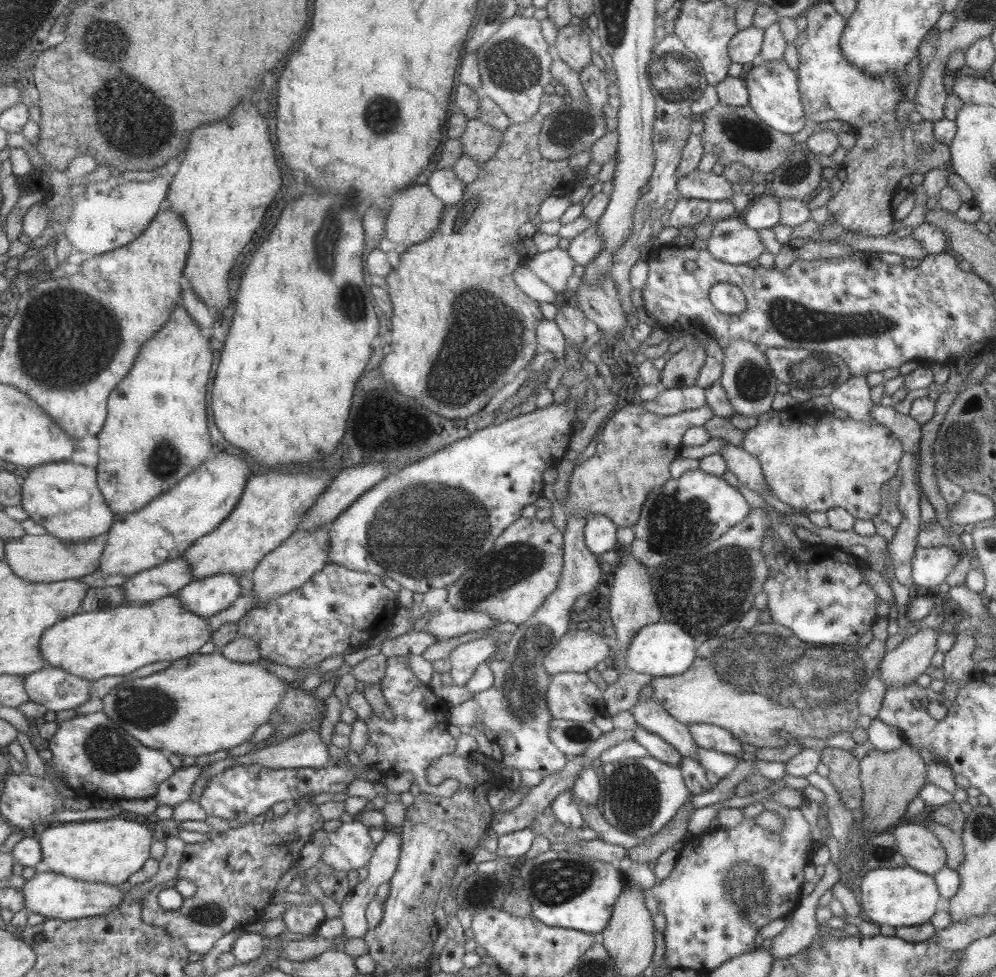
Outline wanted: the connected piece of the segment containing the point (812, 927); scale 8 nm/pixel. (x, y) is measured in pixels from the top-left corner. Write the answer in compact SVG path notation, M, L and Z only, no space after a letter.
M829 861L824 865L824 873L813 884L814 889L806 895L800 895L796 907L792 910L791 921L781 932L772 938L769 950L773 960L797 955L813 942L819 924L815 921L815 909L818 898L832 883L837 883L838 869Z

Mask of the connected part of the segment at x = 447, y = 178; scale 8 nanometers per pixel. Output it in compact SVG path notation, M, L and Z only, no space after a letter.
M435 169L431 172L431 175L429 175L425 185L429 187L433 196L438 198L444 204L445 209L451 208L451 206L460 201L461 195L466 187L466 184L463 184L451 169Z

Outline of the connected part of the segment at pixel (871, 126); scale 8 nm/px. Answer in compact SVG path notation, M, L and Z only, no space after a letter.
M830 2L810 6L803 14L806 18L806 28L803 32L797 33L793 44L799 56L799 65L795 75L804 117L810 124L825 120L843 120L852 127L855 137L853 148L849 152L847 151L841 163L846 174L841 188L835 195L831 195L823 207L833 215L832 219L835 219L841 228L847 228L853 233L870 237L885 236L891 232L891 226L894 222L889 203L893 194L899 189L897 186L899 179L905 174L911 175L915 172L924 174L932 168L943 169L947 174L946 185L959 193L962 202L971 202L972 190L952 170L949 146L939 143L933 138L933 123L923 120L913 123L907 120L905 123L899 124L895 119L895 106L903 100L904 96L895 73L869 77L869 75L855 69L853 65L849 65L849 61L843 57L843 52L839 49L839 38L845 28L845 20L837 14Z

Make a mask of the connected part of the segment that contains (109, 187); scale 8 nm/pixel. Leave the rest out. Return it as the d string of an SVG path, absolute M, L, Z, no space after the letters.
M162 175L151 181L135 181L111 176L98 183L88 183L79 188L77 206L69 222L58 226L78 252L87 257L102 255L126 247L137 240L158 213L166 207L171 182Z

